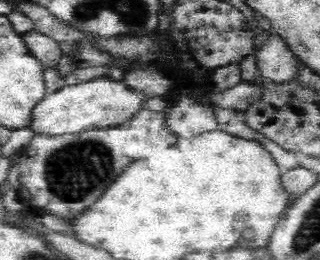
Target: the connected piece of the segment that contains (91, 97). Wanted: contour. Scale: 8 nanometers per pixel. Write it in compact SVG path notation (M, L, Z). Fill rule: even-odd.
M109 76L66 85L54 93L47 94L32 108L28 131L38 137L66 137L84 131L96 131L125 123L135 111L142 109L142 101L148 97L126 88L123 82L112 83Z

